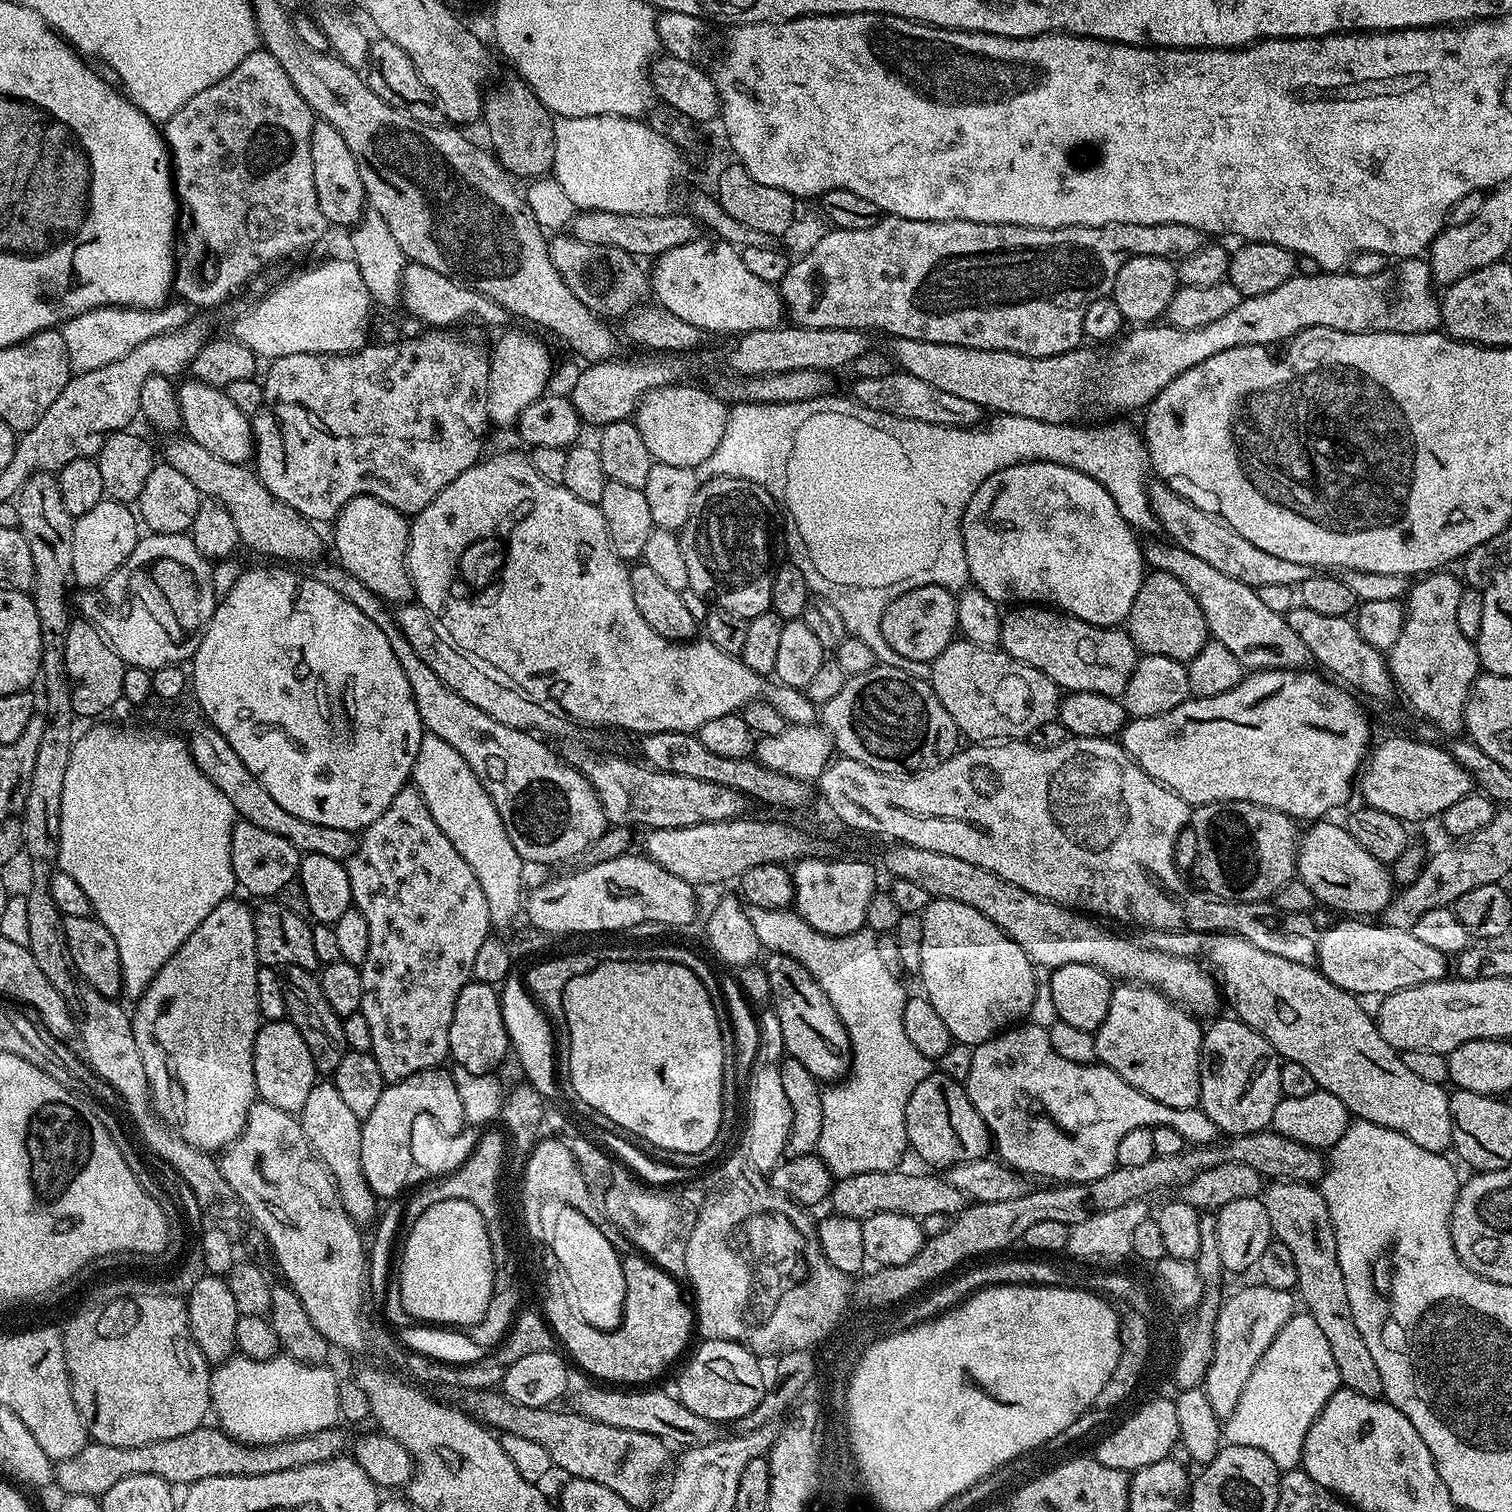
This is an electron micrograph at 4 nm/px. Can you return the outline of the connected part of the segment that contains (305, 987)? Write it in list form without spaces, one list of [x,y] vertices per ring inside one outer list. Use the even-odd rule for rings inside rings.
[[[289,964],[283,969],[282,979],[286,1018],[296,1027],[298,1034],[302,1034],[302,1042],[306,1042],[310,1058],[314,1058],[317,1073],[335,1073],[338,1062],[342,1062],[344,1053],[349,1051],[343,1019],[334,1010],[330,1010],[330,1002],[326,1002],[326,994],[322,994],[319,979],[309,969]]]

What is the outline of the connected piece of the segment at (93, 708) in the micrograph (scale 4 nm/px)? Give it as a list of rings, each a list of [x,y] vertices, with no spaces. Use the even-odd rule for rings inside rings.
[[[76,618],[71,621],[68,625],[68,632],[64,635],[64,669],[68,671],[68,683],[72,685],[72,711],[75,713],[77,717],[80,716],[96,716],[92,718],[100,718],[103,712],[108,712],[112,707],[115,706],[116,703],[121,703],[122,700],[122,674],[124,673],[126,665],[123,660],[120,659],[119,654],[112,649],[112,645],[108,643],[107,640],[104,639],[104,636],[101,632],[93,626],[93,624],[89,624],[87,620],[83,618]]]

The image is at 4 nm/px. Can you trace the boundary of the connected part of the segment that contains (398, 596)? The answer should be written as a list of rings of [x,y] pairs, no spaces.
[[[359,496],[341,510],[334,521],[332,540],[336,543],[335,559],[362,586],[370,586],[385,602],[408,602],[413,599],[412,580],[408,576],[408,530],[405,513],[394,510],[373,496]]]

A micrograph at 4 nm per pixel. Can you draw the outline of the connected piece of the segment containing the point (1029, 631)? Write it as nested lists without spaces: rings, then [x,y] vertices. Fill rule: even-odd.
[[[1016,606],[1005,611],[1000,621],[999,647],[1016,664],[1042,670],[1042,674],[1046,674],[1046,678],[1053,680],[1056,687],[1065,693],[1089,692],[1117,698],[1123,697],[1126,682],[1130,682],[1130,674],[1134,674],[1134,666],[1138,659],[1138,650],[1123,627],[1094,626],[1051,606]]]

